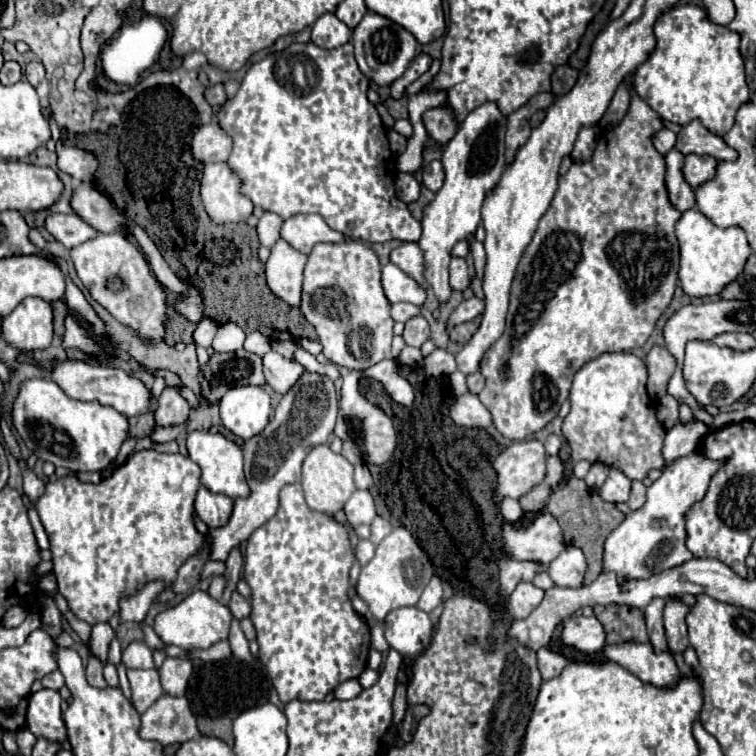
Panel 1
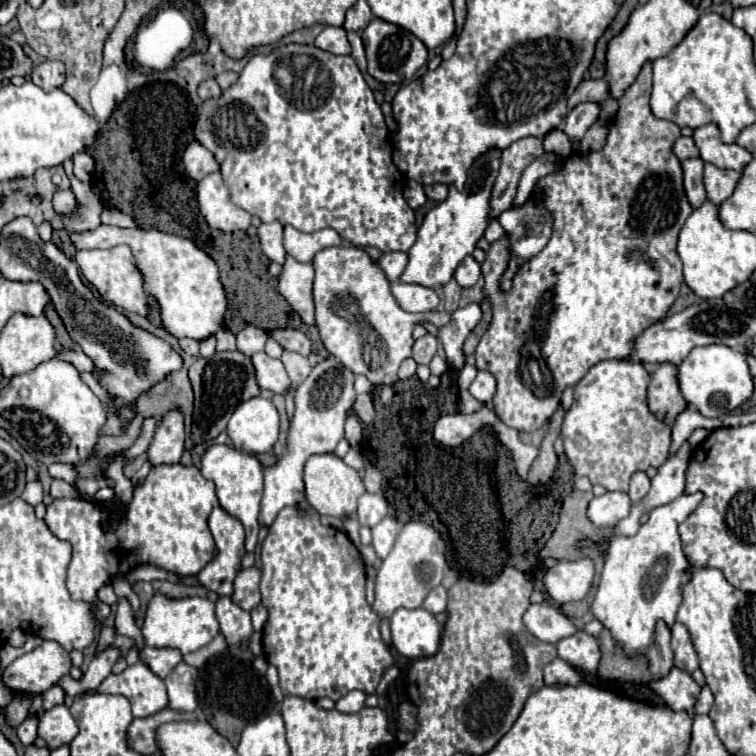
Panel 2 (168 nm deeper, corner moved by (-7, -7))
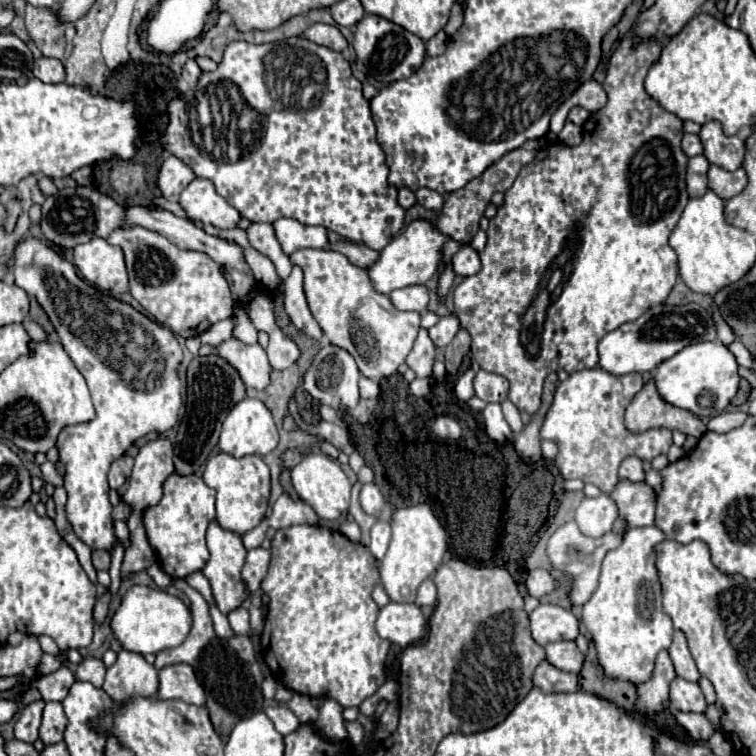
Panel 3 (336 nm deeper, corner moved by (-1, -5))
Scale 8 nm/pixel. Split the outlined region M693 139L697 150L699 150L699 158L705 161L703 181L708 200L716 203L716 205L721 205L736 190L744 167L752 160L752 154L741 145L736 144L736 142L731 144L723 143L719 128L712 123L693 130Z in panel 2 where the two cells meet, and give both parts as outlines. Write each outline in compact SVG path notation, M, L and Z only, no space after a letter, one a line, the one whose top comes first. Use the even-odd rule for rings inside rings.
M712 123L693 130L693 139L699 158L720 169L743 171L752 160L752 154L741 145L723 143L719 128Z
M705 163L703 181L708 200L721 205L723 201L732 196L742 174L743 171L720 169L712 163Z

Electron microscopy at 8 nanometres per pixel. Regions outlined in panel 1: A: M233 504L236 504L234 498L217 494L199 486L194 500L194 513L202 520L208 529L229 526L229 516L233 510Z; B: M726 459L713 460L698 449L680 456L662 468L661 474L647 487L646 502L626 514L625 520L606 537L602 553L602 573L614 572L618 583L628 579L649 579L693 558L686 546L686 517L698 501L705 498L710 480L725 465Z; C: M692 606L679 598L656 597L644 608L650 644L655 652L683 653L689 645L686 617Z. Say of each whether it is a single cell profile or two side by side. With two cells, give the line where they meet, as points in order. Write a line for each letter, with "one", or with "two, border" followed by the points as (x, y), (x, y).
A: one
B: one
C: two, border (666, 599), (663, 608), (663, 626), (668, 650)

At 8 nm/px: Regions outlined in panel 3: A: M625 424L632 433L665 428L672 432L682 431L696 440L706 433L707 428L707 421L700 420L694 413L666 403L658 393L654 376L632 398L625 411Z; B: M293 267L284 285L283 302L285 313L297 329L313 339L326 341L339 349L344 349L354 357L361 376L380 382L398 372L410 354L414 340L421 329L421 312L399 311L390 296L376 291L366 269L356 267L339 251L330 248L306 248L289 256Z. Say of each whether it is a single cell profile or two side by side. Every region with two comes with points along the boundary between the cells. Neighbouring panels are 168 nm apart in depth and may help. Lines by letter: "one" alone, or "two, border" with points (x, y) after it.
A: one
B: two, border (293, 265), (296, 264), (301, 269), (307, 306), (324, 338)

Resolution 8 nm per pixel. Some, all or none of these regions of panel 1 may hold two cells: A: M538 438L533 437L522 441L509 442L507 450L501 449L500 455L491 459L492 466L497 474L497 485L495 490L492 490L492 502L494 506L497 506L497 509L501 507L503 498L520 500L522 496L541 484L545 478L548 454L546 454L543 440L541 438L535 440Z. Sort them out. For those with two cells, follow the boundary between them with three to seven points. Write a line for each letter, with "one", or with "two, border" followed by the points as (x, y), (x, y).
A: one

